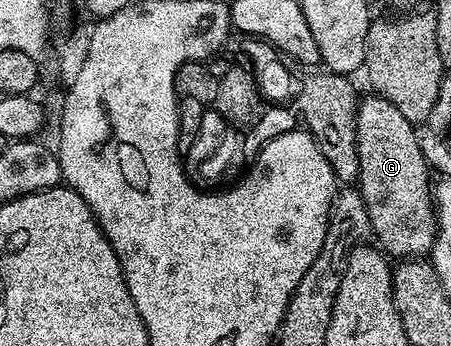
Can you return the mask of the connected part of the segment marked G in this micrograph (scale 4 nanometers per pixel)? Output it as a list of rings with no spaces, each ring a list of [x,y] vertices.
[[[374,94],[364,95],[359,102],[359,109],[357,110],[357,150],[359,151],[359,178],[357,187],[359,192],[363,195],[365,202],[365,210],[367,217],[371,223],[370,231],[375,232],[378,247],[384,253],[390,254],[395,258],[419,258],[424,254],[430,253],[433,242],[435,241],[435,201],[433,199],[433,176],[427,166],[427,159],[419,145],[419,132],[416,125],[409,122],[409,118],[405,118],[405,114],[401,114],[401,110],[397,110],[397,106],[393,106],[393,102],[389,102],[384,96],[376,96]]]

